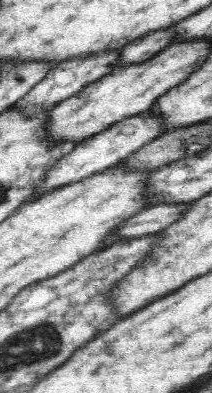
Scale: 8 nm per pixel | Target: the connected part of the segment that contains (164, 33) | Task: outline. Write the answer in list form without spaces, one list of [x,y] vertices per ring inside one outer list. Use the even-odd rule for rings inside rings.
[[[174,27],[162,28],[156,32],[148,32],[148,36],[142,36],[134,42],[130,42],[122,52],[119,52],[118,64],[141,63],[154,58],[161,50],[172,44],[177,36],[177,29]]]

